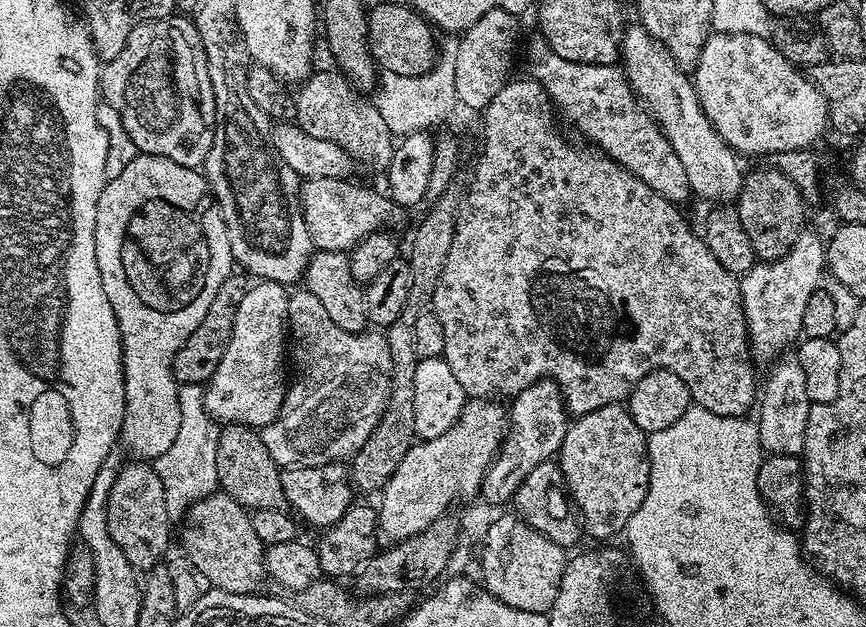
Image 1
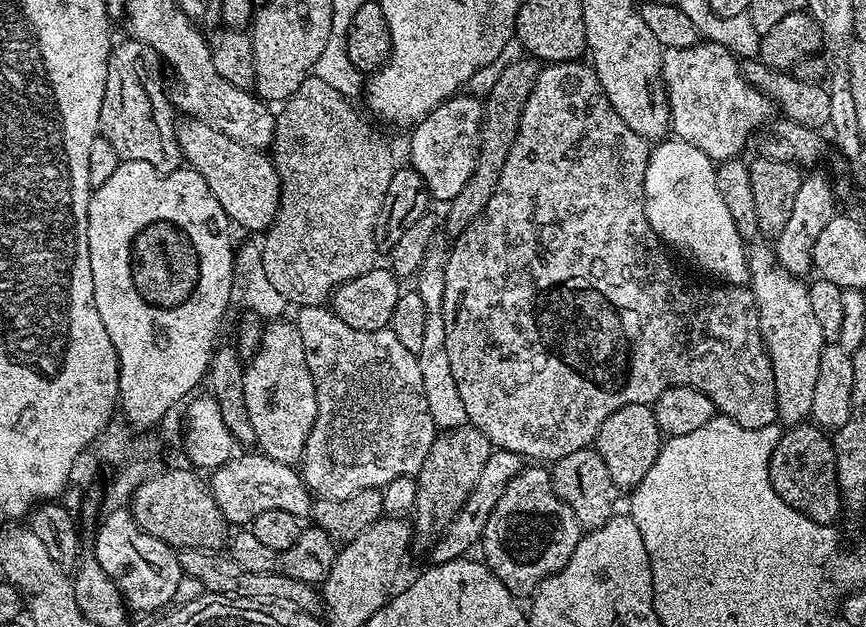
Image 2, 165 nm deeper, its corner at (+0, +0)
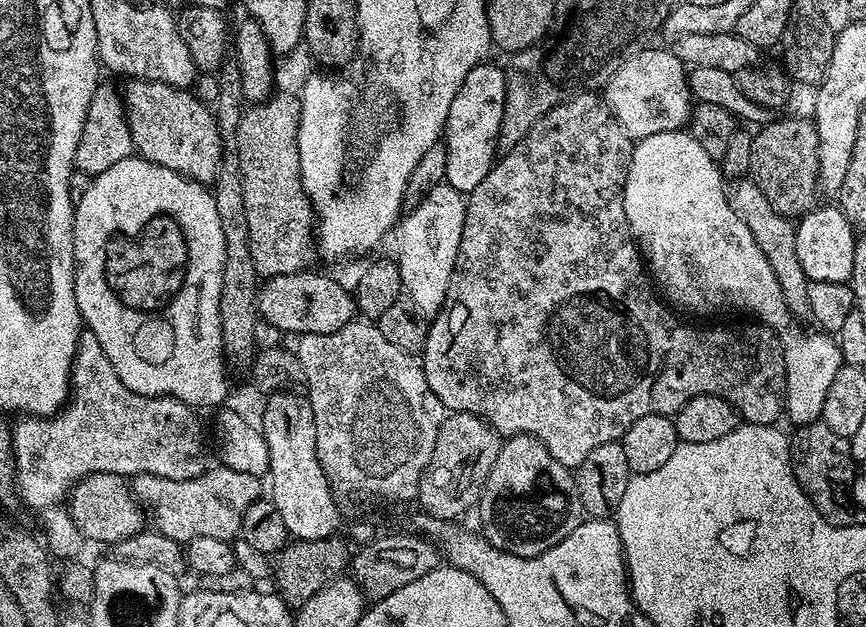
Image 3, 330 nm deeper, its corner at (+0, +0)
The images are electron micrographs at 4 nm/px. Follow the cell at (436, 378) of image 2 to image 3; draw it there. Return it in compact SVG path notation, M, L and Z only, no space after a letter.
M445 182L434 186L434 190L430 190L430 194L399 221L400 237L396 240L394 260L399 264L403 295L418 306L425 318L440 313L452 285L454 262L458 258L466 218L465 203L465 193L454 190L454 186Z

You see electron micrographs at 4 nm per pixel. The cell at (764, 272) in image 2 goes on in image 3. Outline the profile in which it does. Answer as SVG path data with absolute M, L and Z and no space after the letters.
M751 178L737 179L728 192L728 201L738 214L738 218L746 222L750 234L754 234L754 242L758 242L758 250L766 254L766 262L770 262L774 270L774 278L778 278L778 286L782 286L786 306L791 310L793 317L807 317L810 302L806 302L806 286L809 279L802 270L802 262L798 262L795 223L789 217L778 214L778 210L774 210L774 206L766 202L762 190L758 190L758 186Z

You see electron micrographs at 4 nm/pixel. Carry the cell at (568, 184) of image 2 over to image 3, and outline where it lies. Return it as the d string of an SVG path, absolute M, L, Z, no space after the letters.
M592 90L577 92L569 96L561 104L550 109L542 118L538 118L538 122L534 122L534 126L526 134L526 138L522 138L522 142L518 142L518 146L507 149L497 159L496 163L492 165L490 174L486 174L486 178L482 178L482 182L478 182L478 186L474 186L474 190L467 193L464 205L466 218L462 226L462 242L458 246L458 258L454 262L452 285L446 294L446 302L442 306L442 310L438 315L431 317L428 325L428 337L424 343L424 351L422 353L422 367L426 374L426 382L430 382L430 390L434 390L434 394L438 394L438 402L442 402L448 412L469 412L475 416L480 416L493 430L500 433L501 437L504 438L509 436L533 436L538 438L538 442L542 442L542 446L546 446L546 450L550 450L550 454L554 454L554 458L558 458L558 462L562 462L562 466L573 470L582 462L582 458L586 458L586 454L590 454L590 450L598 450L598 446L602 446L606 442L617 442L623 438L626 430L638 418L646 418L650 414L675 417L677 410L682 406L686 406L686 402L695 396L717 396L726 402L730 402L730 406L736 408L736 413L739 414L741 421L749 424L775 425L777 423L776 419L782 416L782 413L785 411L784 387L786 386L786 370L784 369L784 348L780 344L780 337L776 335L776 331L773 328L769 328L767 324L759 322L751 322L752 324L746 325L745 328L691 328L688 324L679 324L668 313L670 311L669 305L658 295L657 289L654 287L653 281L646 271L642 253L636 240L632 237L630 226L626 222L624 183L628 177L628 167L632 161L633 147L634 141L632 137L626 134L626 130L622 130L622 126L618 123L616 117L612 115L612 111L608 109L607 104Z

